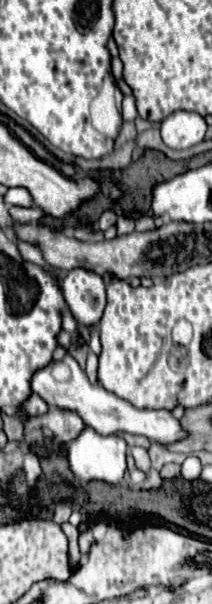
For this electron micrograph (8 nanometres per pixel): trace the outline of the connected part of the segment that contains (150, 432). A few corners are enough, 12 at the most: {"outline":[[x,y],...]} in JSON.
{"outline":[[74,357],[50,361],[30,381],[50,407],[76,411],[100,435],[184,437],[162,409],[136,409],[90,385]]}

